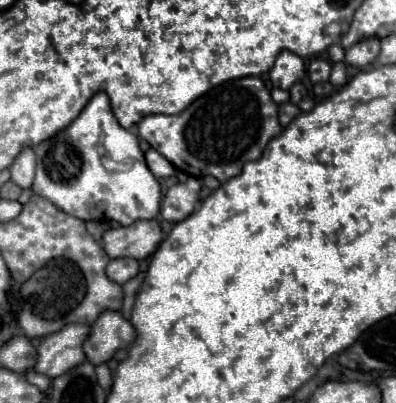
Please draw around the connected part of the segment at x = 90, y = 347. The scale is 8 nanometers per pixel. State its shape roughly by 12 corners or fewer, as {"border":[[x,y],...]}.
{"border":[[104,311],[90,325],[84,353],[108,361],[136,331],[120,311]]}

